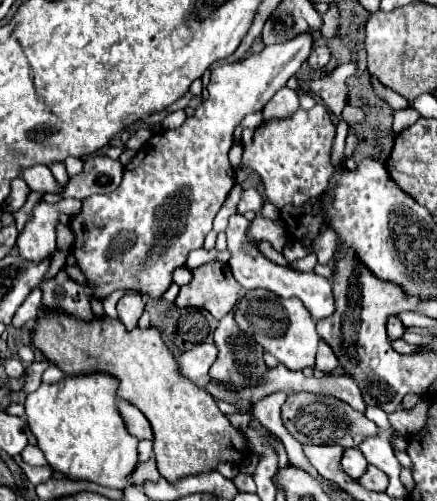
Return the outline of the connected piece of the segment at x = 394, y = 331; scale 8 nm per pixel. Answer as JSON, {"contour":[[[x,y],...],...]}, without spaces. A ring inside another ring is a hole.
{"contour":[[[392,314],[392,316],[388,318],[388,338],[390,338],[390,340],[396,340],[396,338],[400,338],[404,332],[406,332],[406,328],[404,328],[402,320],[398,318],[398,314]]]}

